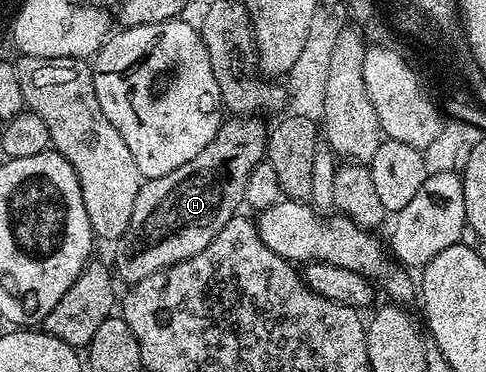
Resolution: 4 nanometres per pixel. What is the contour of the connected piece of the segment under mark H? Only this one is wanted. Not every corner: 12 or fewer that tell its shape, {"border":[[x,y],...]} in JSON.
{"border":[[232,115],[147,179],[115,242],[137,285],[202,251],[245,204],[269,126]]}

